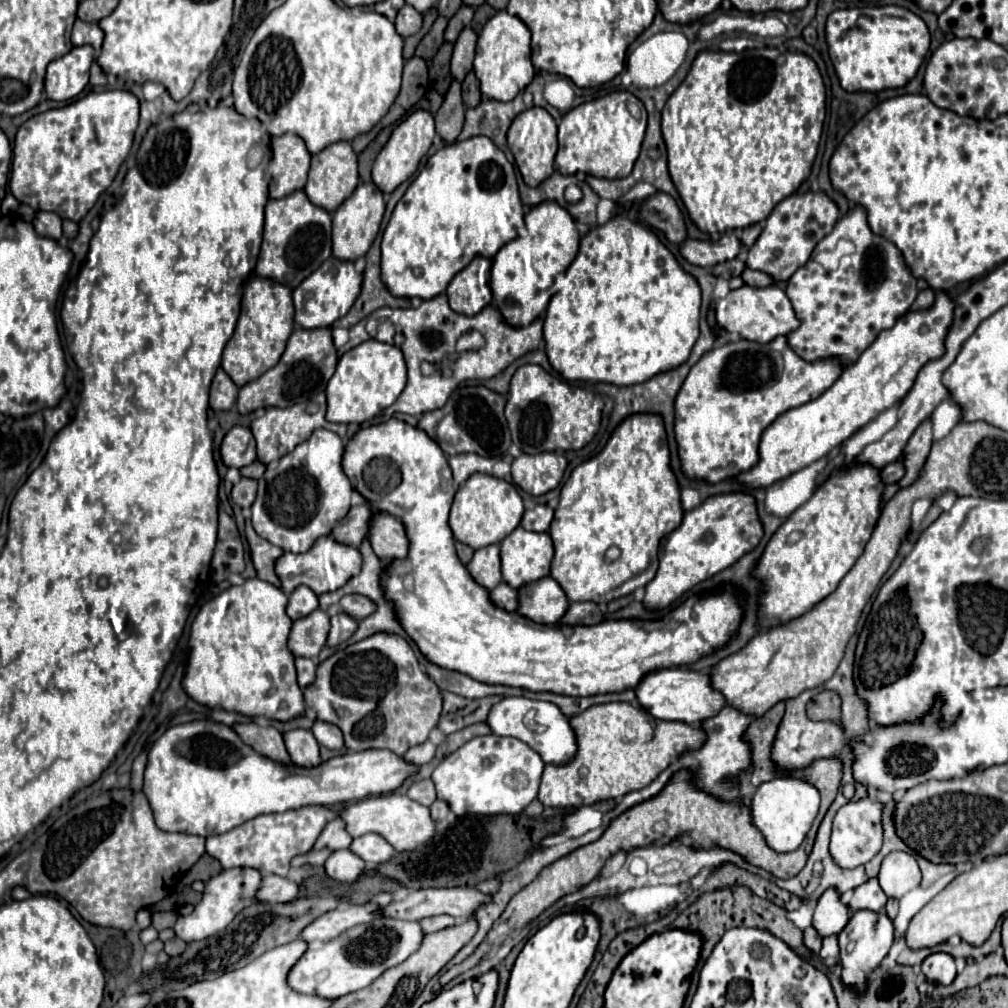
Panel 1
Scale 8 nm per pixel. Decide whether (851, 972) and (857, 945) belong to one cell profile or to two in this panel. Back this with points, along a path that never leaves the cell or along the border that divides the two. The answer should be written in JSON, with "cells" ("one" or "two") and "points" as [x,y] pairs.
{"cells":"one","points":[[852,959]]}

